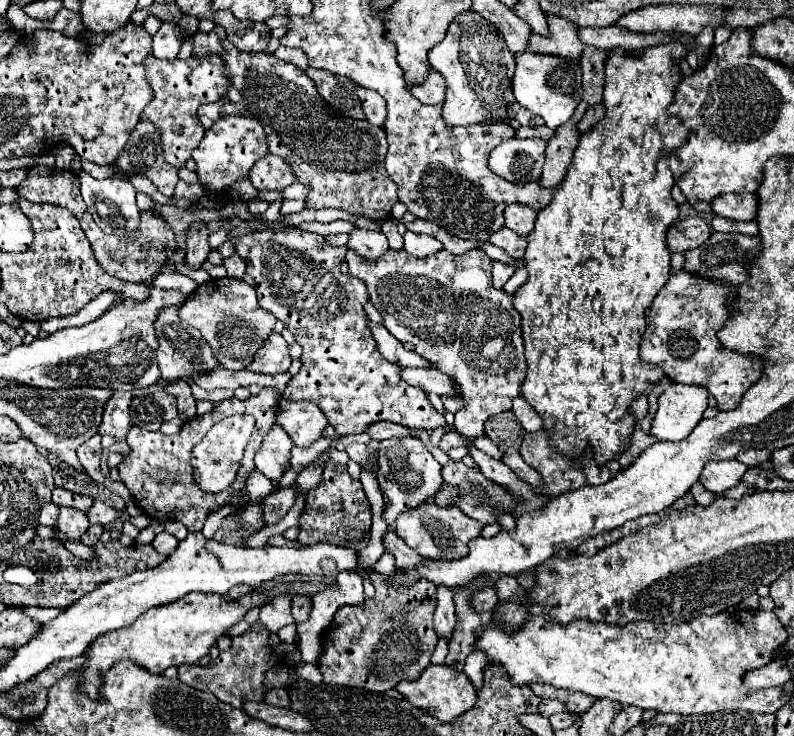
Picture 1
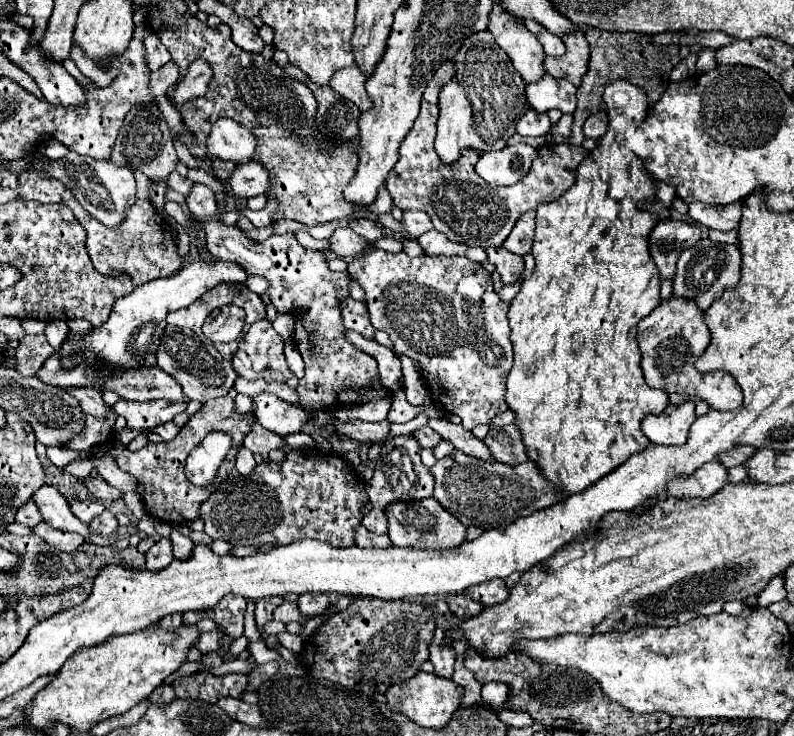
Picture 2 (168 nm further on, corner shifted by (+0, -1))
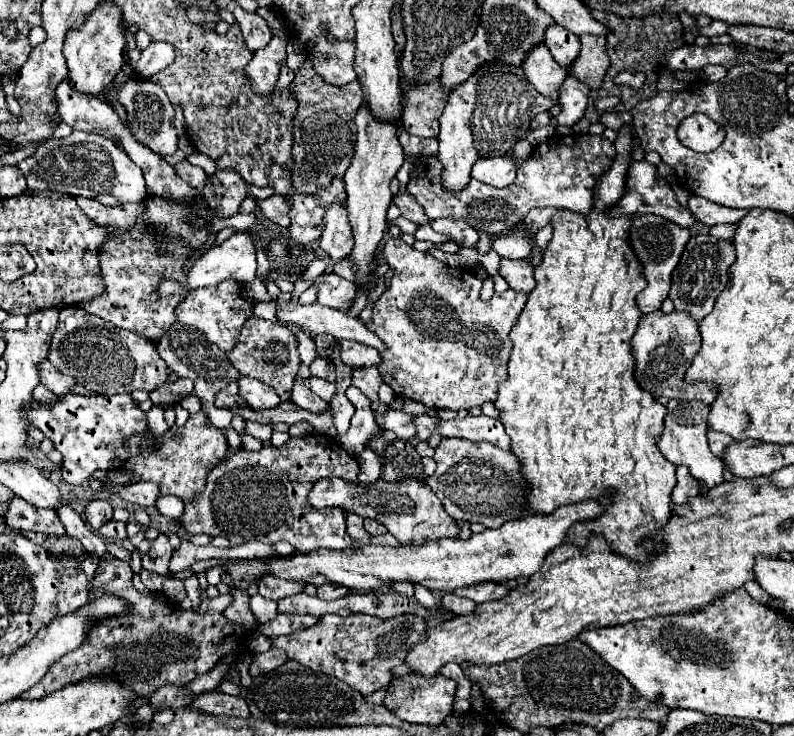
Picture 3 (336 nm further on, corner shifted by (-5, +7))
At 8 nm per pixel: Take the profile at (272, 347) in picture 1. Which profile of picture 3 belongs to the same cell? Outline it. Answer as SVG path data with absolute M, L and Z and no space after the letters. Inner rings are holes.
M251 318L249 330L247 330L247 324L241 328L239 342L235 344L235 348L231 352L227 352L227 358L243 376L257 378L257 380L273 386L275 392L283 398L283 402L287 402L291 398L291 388L293 388L295 376L297 376L297 370L301 366L301 360L299 360L299 352L297 352L297 340L289 328L281 326L279 322Z

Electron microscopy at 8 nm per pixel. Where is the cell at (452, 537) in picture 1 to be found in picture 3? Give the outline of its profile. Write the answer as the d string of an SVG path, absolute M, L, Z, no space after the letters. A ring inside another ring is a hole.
M323 478L315 482L313 490L309 492L309 502L313 508L327 508L339 506L345 512L355 512L363 518L377 518L387 526L387 530L399 540L425 540L425 538L445 538L457 536L461 528L457 522L443 510L439 498L435 498L433 490L425 482L415 482L415 478L405 478L401 482L373 482L373 484L359 484L359 482L345 482L343 478Z

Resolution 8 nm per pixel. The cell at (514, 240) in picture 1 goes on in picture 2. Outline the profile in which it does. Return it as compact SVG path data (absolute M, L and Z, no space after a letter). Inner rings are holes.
M490 248L486 250L488 262L496 266L496 272L500 274L504 284L512 284L522 278L524 272L524 258L518 258L516 254L510 254L504 248Z

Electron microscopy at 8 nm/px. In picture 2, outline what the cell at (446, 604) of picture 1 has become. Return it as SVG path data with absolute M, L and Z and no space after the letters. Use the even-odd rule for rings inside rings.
M436 628L436 636L430 644L430 662L434 664L434 674L442 676L442 678L450 678L452 670L454 670L454 658L456 652L454 650L442 650L442 646L438 646L438 642L442 640L444 630Z

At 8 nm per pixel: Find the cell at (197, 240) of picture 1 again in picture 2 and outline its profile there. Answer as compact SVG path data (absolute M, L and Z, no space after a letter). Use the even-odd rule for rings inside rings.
M194 184L186 196L186 206L198 218L208 218L210 214L218 214L218 206L214 202L214 194L204 184Z

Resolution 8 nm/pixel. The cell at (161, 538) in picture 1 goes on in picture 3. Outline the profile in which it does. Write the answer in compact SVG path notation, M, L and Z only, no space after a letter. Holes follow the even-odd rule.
M159 534L157 540L153 540L149 552L143 556L143 568L155 574L167 574L171 554L173 554L173 546L169 544L169 538L165 534Z

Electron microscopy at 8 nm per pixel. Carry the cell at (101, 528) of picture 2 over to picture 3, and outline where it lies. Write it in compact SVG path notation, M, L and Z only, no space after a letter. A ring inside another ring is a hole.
M117 520L105 522L99 528L99 536L105 538L105 540L123 540L123 538L127 538L127 534L125 534L125 522L117 522Z

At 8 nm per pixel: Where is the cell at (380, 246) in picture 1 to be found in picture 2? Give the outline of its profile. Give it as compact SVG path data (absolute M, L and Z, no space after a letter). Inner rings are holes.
M348 226L336 228L328 238L328 242L330 242L330 252L336 254L338 258L354 258L368 246L368 242Z

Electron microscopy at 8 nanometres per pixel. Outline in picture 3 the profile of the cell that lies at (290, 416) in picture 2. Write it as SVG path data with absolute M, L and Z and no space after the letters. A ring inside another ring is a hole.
M241 378L239 380L239 396L253 408L253 410L269 410L281 404L279 394L271 390L265 382L253 380L253 378Z

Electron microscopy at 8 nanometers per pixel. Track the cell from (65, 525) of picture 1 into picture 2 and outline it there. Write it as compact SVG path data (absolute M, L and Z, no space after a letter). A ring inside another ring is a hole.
M48 484L40 486L40 488L32 494L32 500L34 500L34 504L38 506L38 512L40 512L40 516L42 516L42 520L44 520L46 524L50 524L50 526L54 526L54 528L58 528L58 530L76 532L76 534L84 536L86 542L90 542L88 524L80 522L80 520L72 514L72 510L70 510L66 498L64 498L54 486L48 486Z

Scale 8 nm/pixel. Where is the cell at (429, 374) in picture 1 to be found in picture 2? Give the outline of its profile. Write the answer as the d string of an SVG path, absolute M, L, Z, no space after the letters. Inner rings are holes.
M344 330L344 338L354 348L370 354L378 362L380 380L388 390L392 390L392 392L402 390L402 366L400 366L400 360L392 354L390 348L386 348L386 346L374 342L374 340L368 340L368 338L364 338L362 334L358 334L354 330Z

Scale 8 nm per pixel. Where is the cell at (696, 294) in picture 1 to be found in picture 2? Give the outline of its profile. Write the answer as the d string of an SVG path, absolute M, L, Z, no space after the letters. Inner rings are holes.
M674 296L668 302L662 302L656 310L638 322L636 340L642 352L640 366L644 380L650 388L696 396L712 410L734 410L738 404L742 404L742 390L734 378L730 378L730 374L720 370L714 374L698 374L698 370L694 370L694 362L702 356L702 350L710 342L710 332L704 324L704 312L698 310L694 302L682 302L682 298Z

